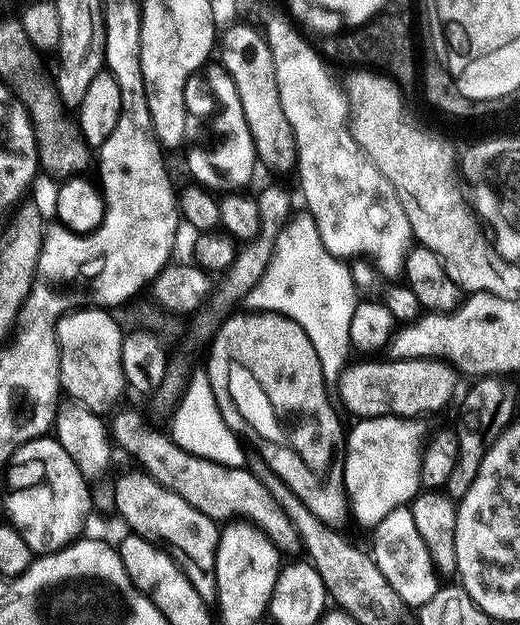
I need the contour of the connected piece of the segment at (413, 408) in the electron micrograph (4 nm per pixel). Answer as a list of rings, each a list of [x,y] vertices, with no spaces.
[[[376,358],[364,364],[351,363],[343,368],[341,376],[336,381],[338,392],[346,403],[348,411],[354,418],[367,416],[398,416],[401,418],[423,418],[438,412],[454,396],[454,376],[456,372],[444,360],[392,360],[384,358],[381,363]]]

